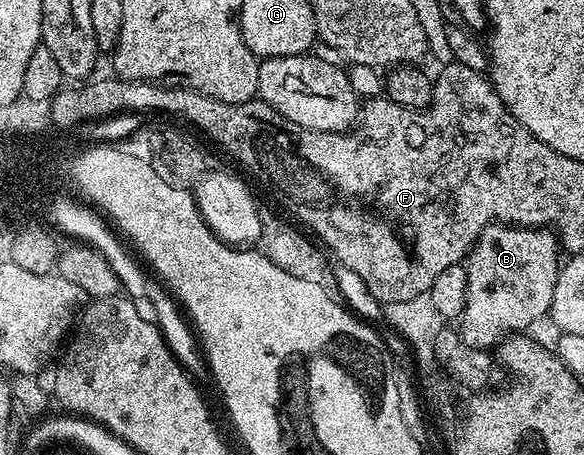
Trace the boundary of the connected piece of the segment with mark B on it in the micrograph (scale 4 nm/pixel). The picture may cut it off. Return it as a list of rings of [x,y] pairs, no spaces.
[[[488,225],[480,233],[475,246],[467,254],[467,305],[463,308],[461,336],[467,345],[484,351],[498,346],[501,335],[508,331],[527,331],[531,317],[546,318],[551,312],[553,287],[559,278],[561,268],[561,246],[550,229],[524,229],[514,225]]]

